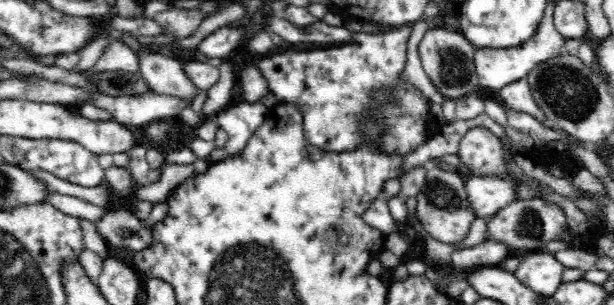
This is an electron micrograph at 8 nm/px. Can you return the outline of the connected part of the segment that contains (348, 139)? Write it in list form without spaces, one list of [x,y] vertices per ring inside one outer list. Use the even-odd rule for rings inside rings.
[[[411,24],[401,25],[395,31],[378,35],[368,34],[368,43],[354,43],[324,51],[292,51],[286,48],[286,53],[262,57],[256,66],[262,72],[276,99],[294,104],[298,108],[303,119],[304,135],[312,145],[334,152],[349,152],[366,146],[370,150],[378,150],[382,154],[390,154],[394,158],[400,156],[404,159],[442,129],[442,124],[431,112],[432,101],[404,76],[410,31]],[[378,92],[386,92],[384,99],[375,97]],[[362,124],[374,124],[378,131],[372,135],[369,133],[365,135],[361,129]]]

